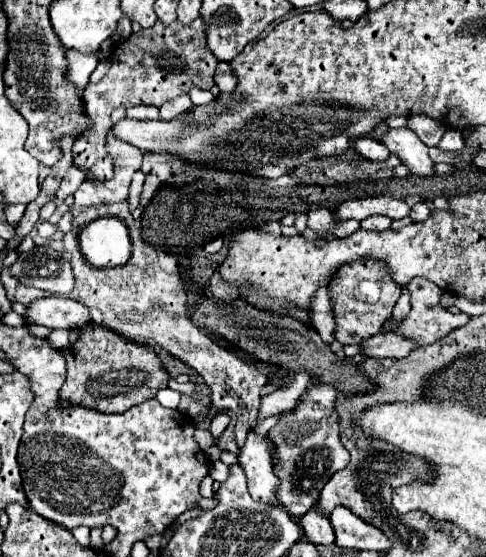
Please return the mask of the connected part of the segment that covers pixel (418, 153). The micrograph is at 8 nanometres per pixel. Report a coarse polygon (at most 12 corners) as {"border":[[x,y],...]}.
{"border":[[409,128],[379,140],[415,176],[433,176],[427,146]]}

